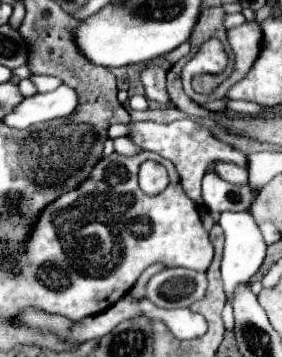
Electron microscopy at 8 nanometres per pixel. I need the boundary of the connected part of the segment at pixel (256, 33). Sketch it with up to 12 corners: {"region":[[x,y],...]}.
{"region":[[243,22],[227,32],[235,52],[235,72],[211,100],[243,80],[261,54],[263,30]]}

